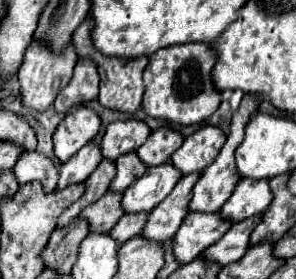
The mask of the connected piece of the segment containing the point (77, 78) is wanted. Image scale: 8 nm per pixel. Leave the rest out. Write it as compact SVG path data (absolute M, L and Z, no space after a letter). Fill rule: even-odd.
M81 58L73 70L69 84L57 94L53 106L57 112L67 112L75 104L97 98L99 94L99 74L97 64L91 58Z

